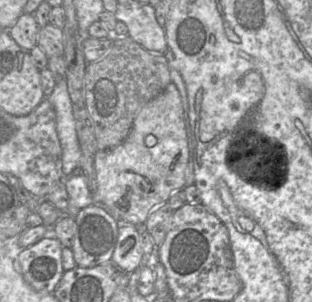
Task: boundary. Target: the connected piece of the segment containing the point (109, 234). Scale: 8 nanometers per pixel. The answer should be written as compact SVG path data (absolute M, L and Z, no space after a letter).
M98 205L81 209L74 218L76 231L70 249L77 267L92 268L111 261L119 222Z

